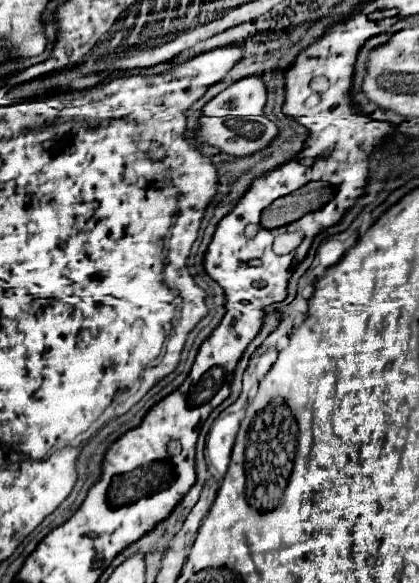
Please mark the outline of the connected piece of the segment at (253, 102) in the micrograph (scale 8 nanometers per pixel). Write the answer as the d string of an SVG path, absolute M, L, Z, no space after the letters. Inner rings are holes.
M257 76L241 78L227 86L221 94L209 100L201 108L201 116L221 116L221 118L245 118L259 116L265 106L265 84Z

